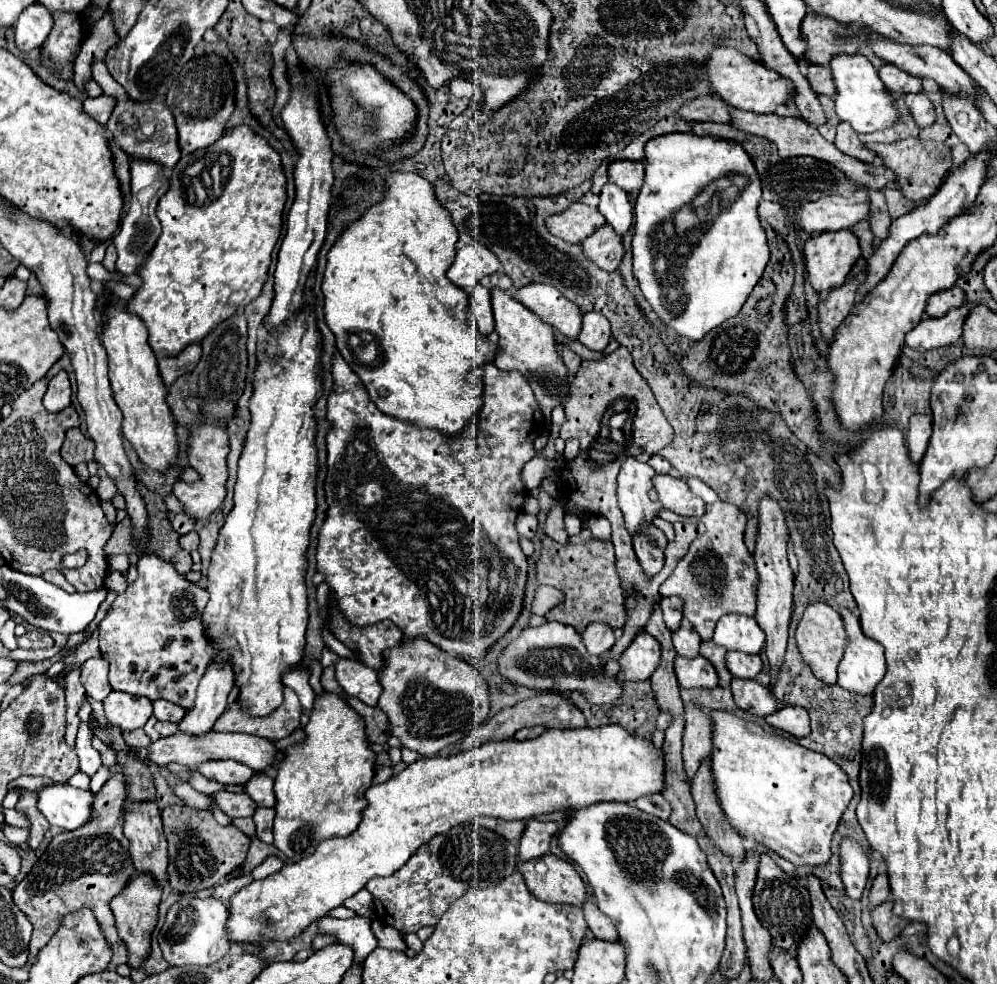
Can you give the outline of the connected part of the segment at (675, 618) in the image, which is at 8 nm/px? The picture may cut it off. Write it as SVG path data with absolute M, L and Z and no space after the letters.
M669 596L669 598L661 598L661 612L663 612L663 620L667 624L667 628L671 632L675 632L681 624L681 600L677 600L677 596Z

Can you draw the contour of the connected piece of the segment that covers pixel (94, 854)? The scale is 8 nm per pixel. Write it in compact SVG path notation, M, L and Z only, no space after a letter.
M115 772L115 776L111 776L105 786L95 794L97 820L91 820L85 828L77 828L77 832L57 834L45 854L31 868L27 878L21 880L13 890L15 904L21 908L21 912L25 912L25 916L33 924L33 940L29 948L27 966L35 962L41 948L45 948L55 936L55 932L61 928L61 920L67 914L73 914L83 908L93 910L107 938L107 944L115 944L119 940L109 904L135 874L129 856L129 840L123 834L122 806L127 800L127 782L121 774L123 772Z

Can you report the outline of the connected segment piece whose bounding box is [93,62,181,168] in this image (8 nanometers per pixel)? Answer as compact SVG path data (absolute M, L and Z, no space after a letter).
M105 62L93 64L93 80L103 88L103 94L115 98L115 108L113 108L113 114L107 122L107 128L111 130L113 140L129 156L133 156L137 160L151 160L151 162L157 162L165 168L173 168L179 162L181 152L177 148L175 120L173 120L171 110L165 104L165 98L155 96L147 102L133 102L131 98L127 98L128 95L124 88L114 78L111 78Z

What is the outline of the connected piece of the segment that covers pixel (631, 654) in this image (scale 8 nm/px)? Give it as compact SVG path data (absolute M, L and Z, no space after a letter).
M641 632L635 636L635 642L619 658L619 682L643 682L649 680L661 662L661 646L653 636Z

